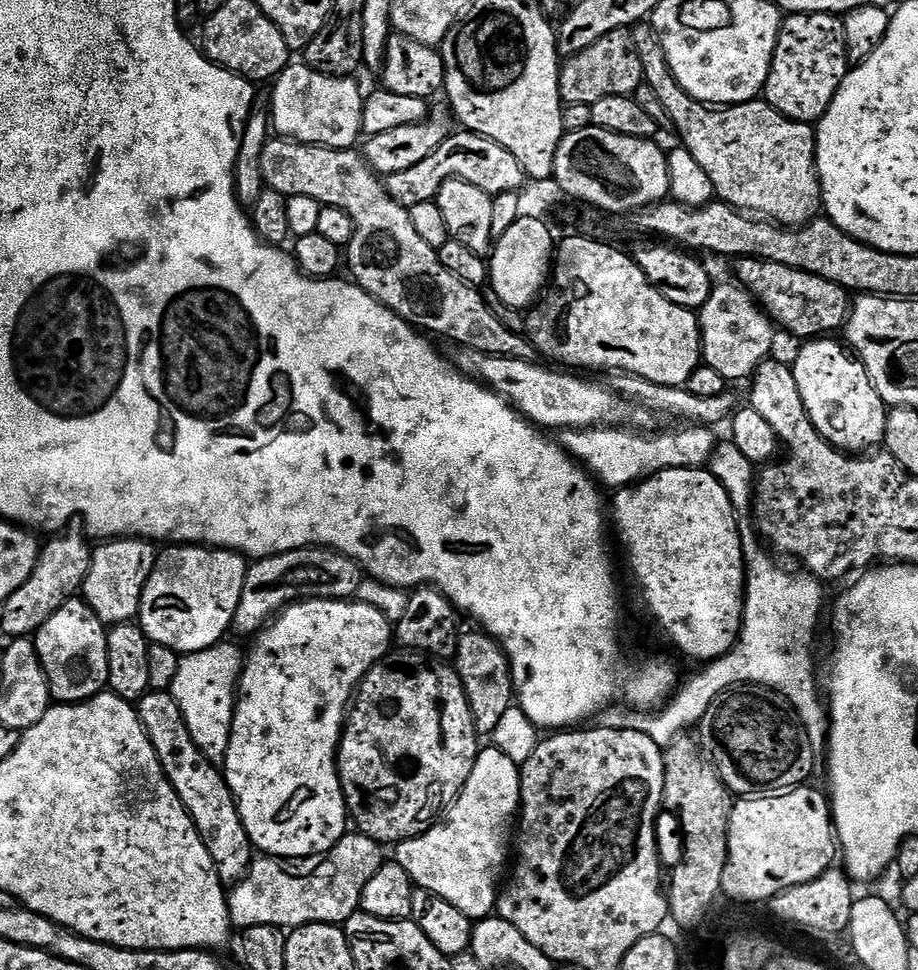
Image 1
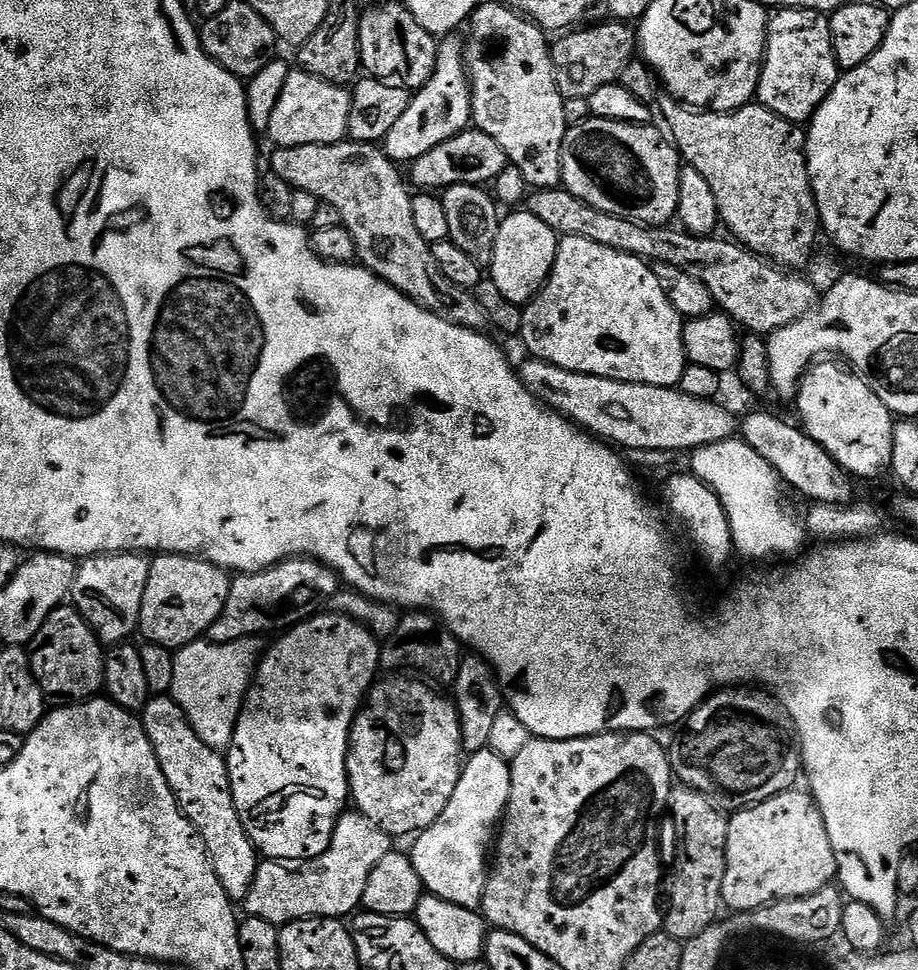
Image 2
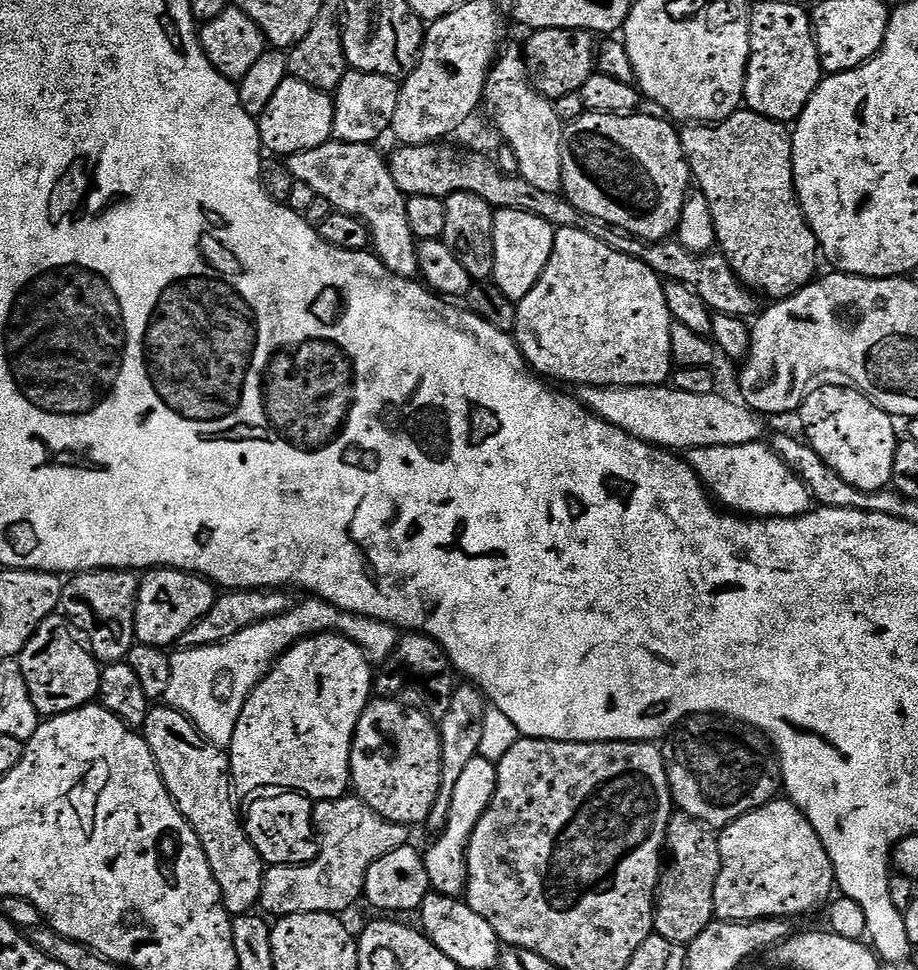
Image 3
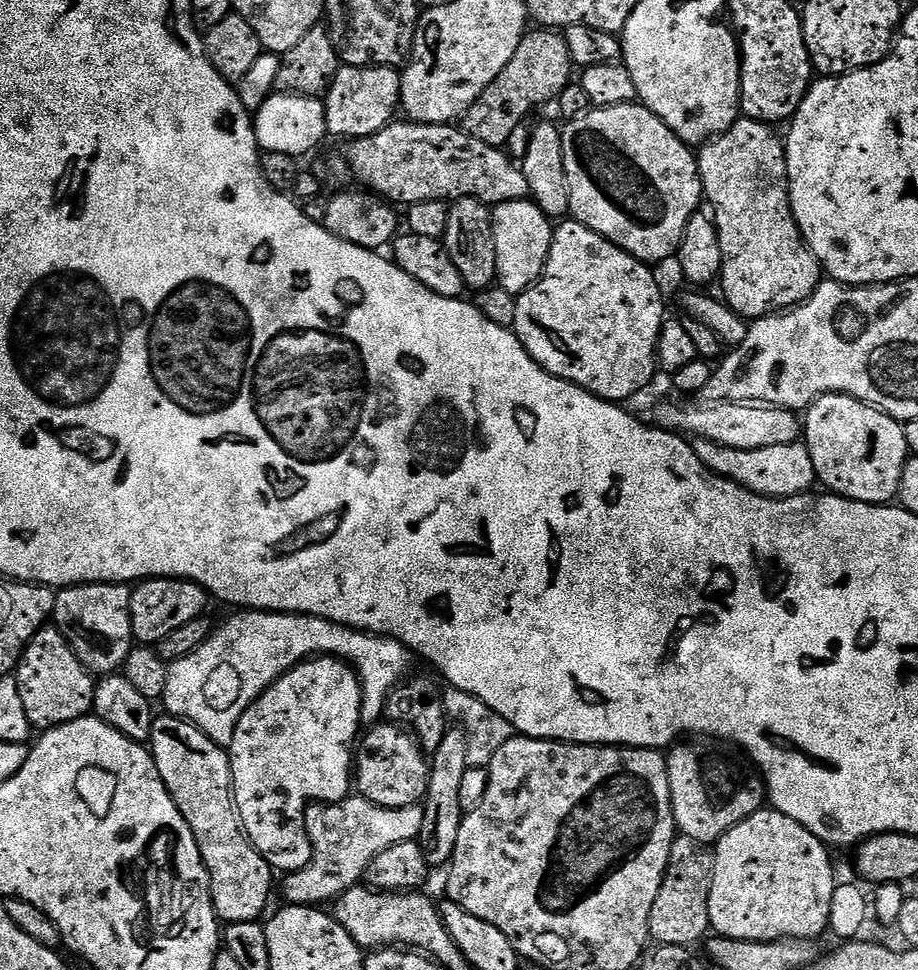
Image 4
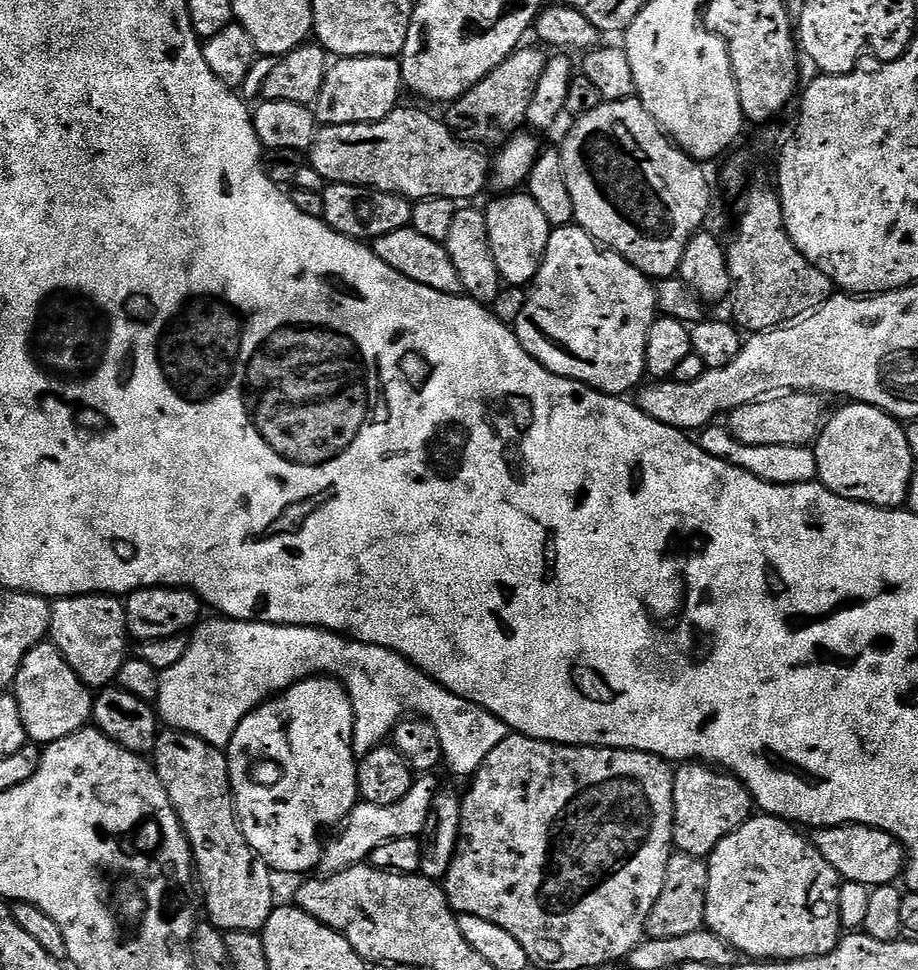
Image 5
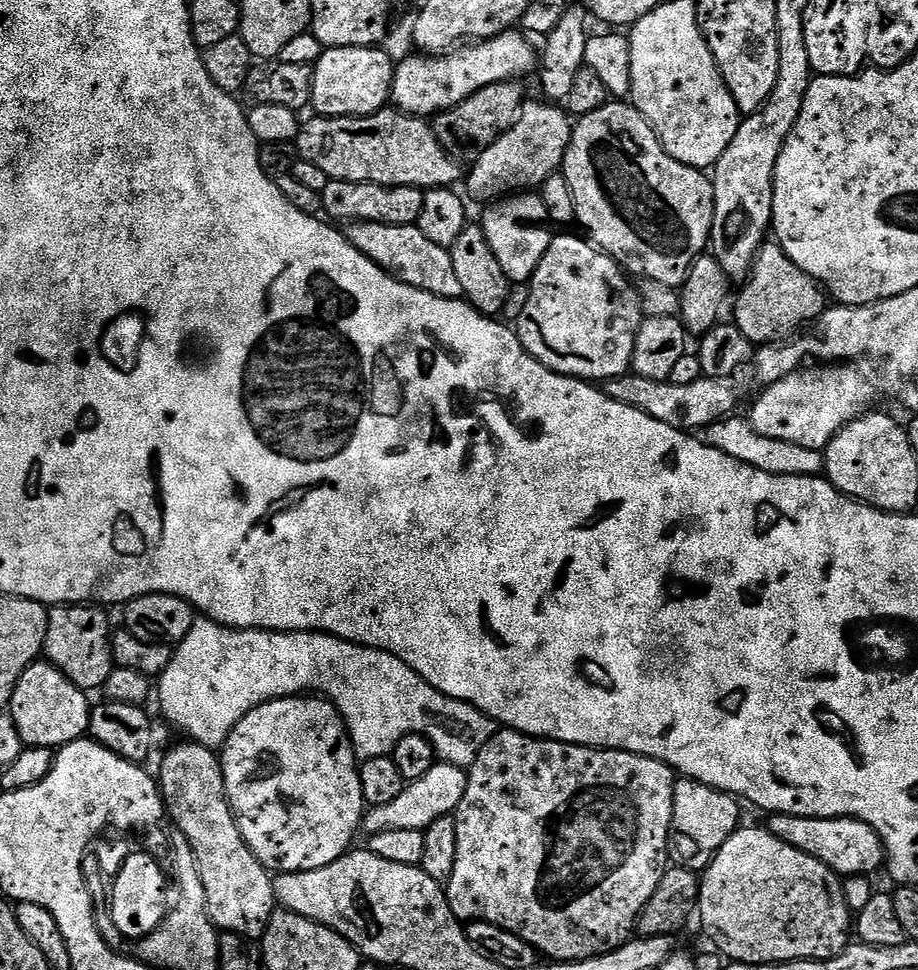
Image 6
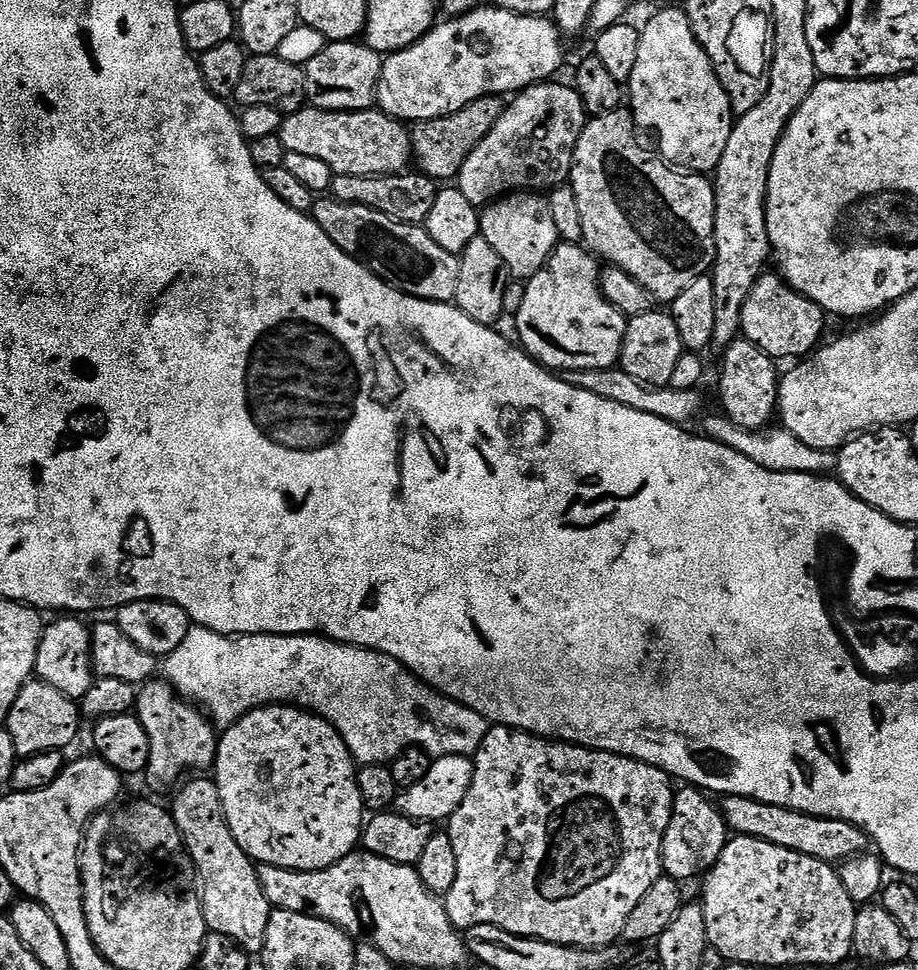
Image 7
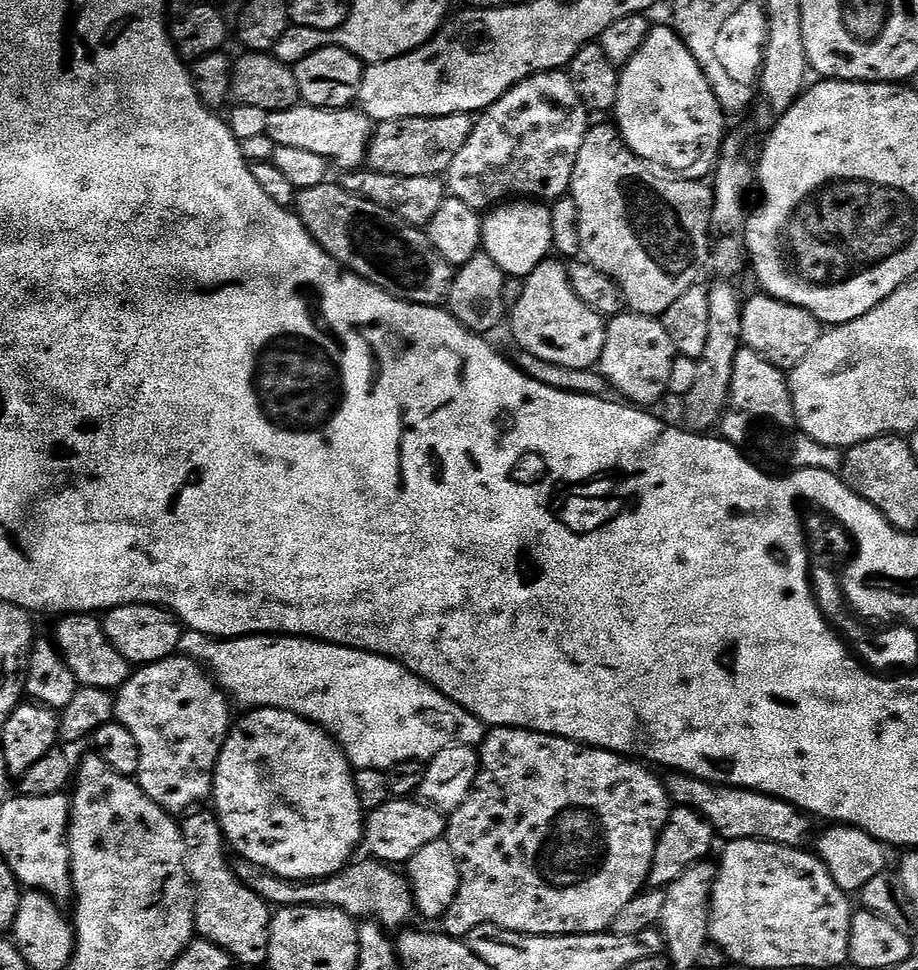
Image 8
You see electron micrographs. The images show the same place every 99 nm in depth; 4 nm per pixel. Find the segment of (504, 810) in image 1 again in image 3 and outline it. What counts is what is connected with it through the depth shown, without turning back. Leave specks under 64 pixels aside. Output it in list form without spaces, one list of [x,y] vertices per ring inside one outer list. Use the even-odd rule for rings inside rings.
[[[476,756],[466,765],[466,770],[458,777],[454,786],[454,798],[450,798],[450,818],[446,822],[443,832],[435,837],[436,840],[429,846],[428,852],[423,853],[426,874],[432,883],[431,891],[437,896],[464,896],[464,887],[468,885],[468,867],[466,866],[466,854],[470,834],[474,832],[474,826],[478,826],[478,818],[490,806],[490,798],[494,794],[496,785],[495,763],[481,756]]]

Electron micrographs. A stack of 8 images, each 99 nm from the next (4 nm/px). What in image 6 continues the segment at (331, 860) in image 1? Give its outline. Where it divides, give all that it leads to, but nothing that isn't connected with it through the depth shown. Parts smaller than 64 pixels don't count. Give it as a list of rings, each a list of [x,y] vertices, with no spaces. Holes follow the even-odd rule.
[[[437,762],[422,778],[411,781],[394,802],[386,802],[386,806],[369,807],[364,813],[362,828],[371,834],[382,830],[418,830],[423,832],[435,820],[443,816],[452,816],[457,806],[462,802],[462,794],[466,794],[468,773],[465,769]]]

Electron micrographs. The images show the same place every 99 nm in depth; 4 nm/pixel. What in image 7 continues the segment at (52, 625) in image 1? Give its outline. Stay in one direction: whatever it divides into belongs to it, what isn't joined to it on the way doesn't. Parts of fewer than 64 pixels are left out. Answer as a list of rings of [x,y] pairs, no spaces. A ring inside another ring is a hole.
[[[33,678],[18,694],[8,715],[6,730],[14,742],[17,757],[23,758],[39,752],[67,749],[67,744],[80,732],[80,720],[82,721],[82,713],[77,701],[54,690],[54,686]]]

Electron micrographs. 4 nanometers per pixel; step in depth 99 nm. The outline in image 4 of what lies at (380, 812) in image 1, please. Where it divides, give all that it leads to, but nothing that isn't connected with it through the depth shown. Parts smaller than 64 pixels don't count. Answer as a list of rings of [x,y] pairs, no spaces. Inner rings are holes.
[[[377,723],[359,737],[354,752],[354,784],[359,795],[372,804],[383,808],[420,804],[428,789],[429,771],[429,761],[415,740],[395,724]]]

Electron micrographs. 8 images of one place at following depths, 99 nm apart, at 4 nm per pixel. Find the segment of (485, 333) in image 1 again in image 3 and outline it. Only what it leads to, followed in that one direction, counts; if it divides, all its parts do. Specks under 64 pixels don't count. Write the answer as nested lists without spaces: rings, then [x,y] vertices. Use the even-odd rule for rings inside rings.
[[[331,139],[327,144],[314,146],[314,150],[302,150],[298,154],[287,157],[286,165],[293,180],[306,182],[316,196],[326,198],[332,209],[345,212],[358,218],[368,228],[371,251],[395,276],[407,280],[413,279],[418,273],[417,241],[410,230],[410,221],[406,219],[408,197],[398,190],[398,182],[394,182],[392,171],[388,169],[388,160],[380,157],[379,147],[371,144],[347,144],[338,139]]]

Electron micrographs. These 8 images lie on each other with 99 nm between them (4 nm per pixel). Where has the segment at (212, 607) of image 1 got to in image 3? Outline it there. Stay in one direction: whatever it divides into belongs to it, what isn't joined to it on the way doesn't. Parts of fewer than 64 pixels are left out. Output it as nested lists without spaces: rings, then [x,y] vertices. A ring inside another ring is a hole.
[[[154,568],[145,571],[140,582],[140,589],[136,595],[137,641],[141,644],[149,644],[162,649],[167,649],[168,644],[175,645],[182,638],[182,634],[186,634],[186,630],[190,630],[190,626],[194,626],[194,622],[198,622],[198,618],[210,614],[217,595],[217,589],[212,581],[198,576],[194,572],[180,572],[176,568]]]

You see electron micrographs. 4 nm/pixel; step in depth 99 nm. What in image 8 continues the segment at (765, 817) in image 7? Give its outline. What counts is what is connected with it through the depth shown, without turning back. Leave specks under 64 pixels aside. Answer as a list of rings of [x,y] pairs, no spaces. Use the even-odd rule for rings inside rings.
[[[675,770],[667,773],[666,787],[673,805],[693,808],[701,816],[705,816],[712,823],[713,833],[717,837],[725,836],[725,841],[765,840],[787,848],[804,848],[807,840],[813,839],[813,817],[800,808],[795,808],[790,802],[779,800],[777,796],[752,792],[748,788],[731,788],[728,784],[715,784]]]

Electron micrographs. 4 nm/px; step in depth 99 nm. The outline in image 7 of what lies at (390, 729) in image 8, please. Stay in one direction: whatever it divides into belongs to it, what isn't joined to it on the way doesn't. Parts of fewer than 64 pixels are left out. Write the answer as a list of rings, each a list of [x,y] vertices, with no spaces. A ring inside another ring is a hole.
[[[192,626],[189,627],[186,638],[182,638],[182,646],[178,646],[178,650],[174,650],[169,656],[163,657],[162,676],[185,700],[199,706],[220,726],[231,726],[252,709],[269,704],[295,706],[312,712],[316,716],[321,716],[326,722],[330,722],[336,727],[338,734],[346,742],[353,761],[360,766],[365,764],[391,765],[392,760],[398,758],[398,754],[402,754],[408,748],[420,748],[433,758],[438,756],[475,757],[476,751],[482,746],[482,738],[486,738],[490,727],[489,721],[485,720],[482,714],[470,710],[466,705],[460,704],[456,700],[451,700],[450,697],[444,696],[441,692],[436,692],[428,684],[423,684],[418,677],[409,672],[403,664],[400,664],[394,658],[390,658],[381,652],[375,652],[373,648],[356,648],[352,644],[339,644],[337,640],[330,640],[323,634],[309,634],[307,636],[223,636],[217,632],[211,632],[209,628]]]

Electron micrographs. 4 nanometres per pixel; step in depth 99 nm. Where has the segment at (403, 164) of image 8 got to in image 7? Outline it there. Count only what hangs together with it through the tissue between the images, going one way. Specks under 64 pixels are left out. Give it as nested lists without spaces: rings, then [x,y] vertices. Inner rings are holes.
[[[483,96],[449,116],[419,121],[410,132],[415,167],[423,175],[437,182],[455,181],[462,170],[462,162],[466,162],[466,158],[470,158],[478,142],[482,142],[482,138],[486,138],[486,134],[494,130],[494,122],[498,122],[505,107],[505,101],[501,97]]]

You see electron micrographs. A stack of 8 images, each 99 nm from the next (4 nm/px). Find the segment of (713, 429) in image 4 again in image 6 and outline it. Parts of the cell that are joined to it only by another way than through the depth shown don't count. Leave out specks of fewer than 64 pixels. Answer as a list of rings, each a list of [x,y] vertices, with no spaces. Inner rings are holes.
[[[828,362],[823,366],[825,368],[805,367],[803,370],[790,373],[778,382],[767,385],[752,408],[752,416],[750,415],[752,429],[766,438],[778,438],[778,442],[794,442],[810,450],[823,450],[851,420],[865,415],[873,407],[872,388],[852,369],[855,367],[845,366],[840,362]]]

